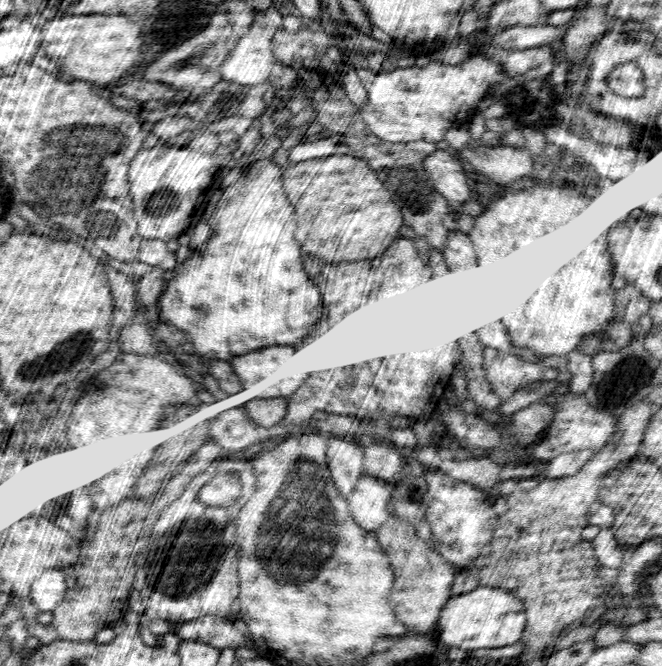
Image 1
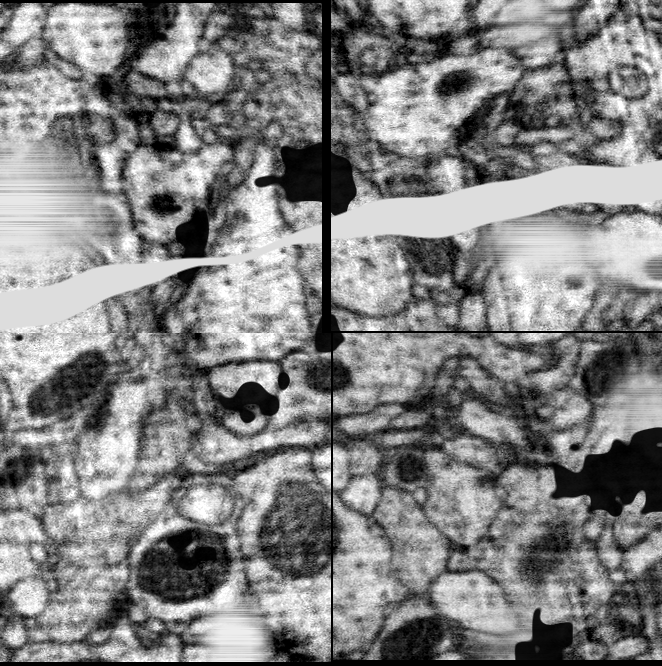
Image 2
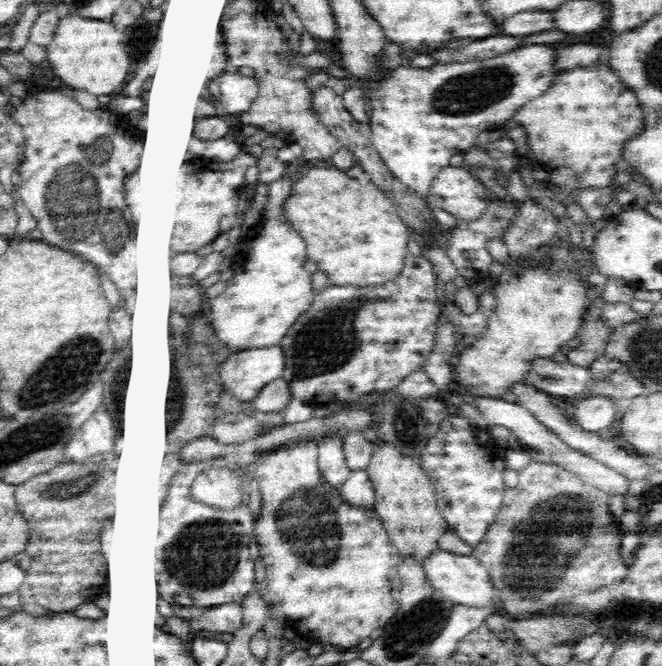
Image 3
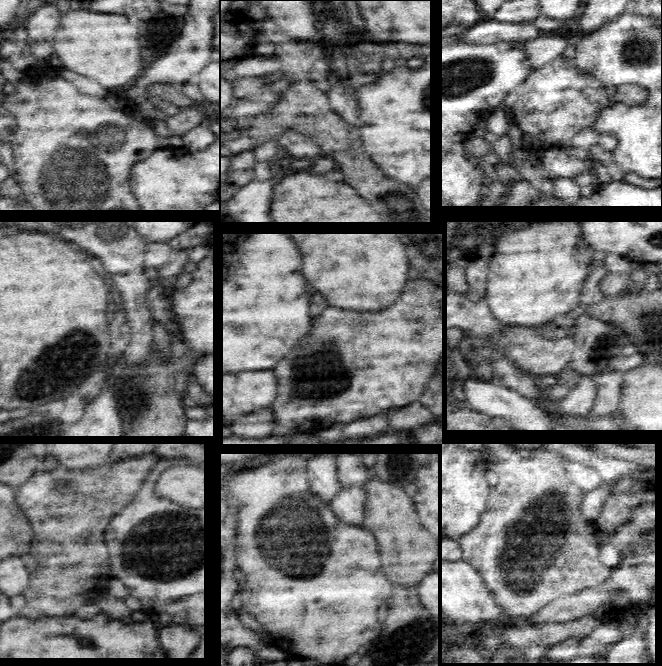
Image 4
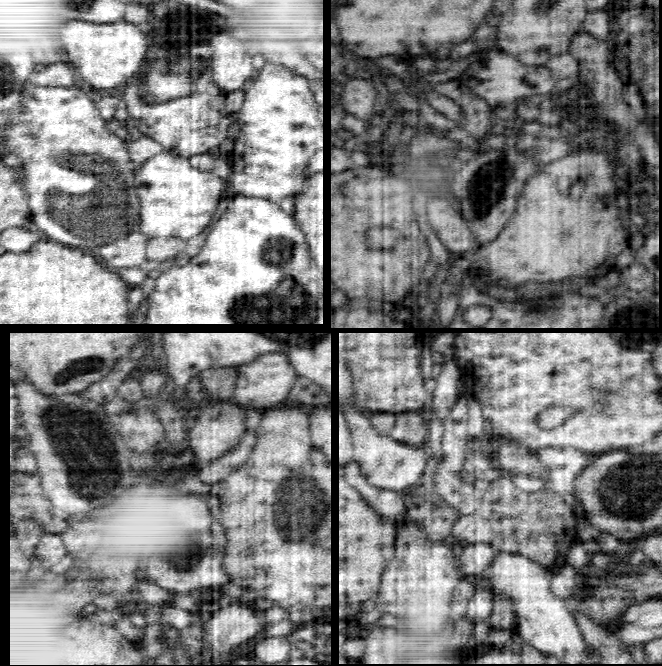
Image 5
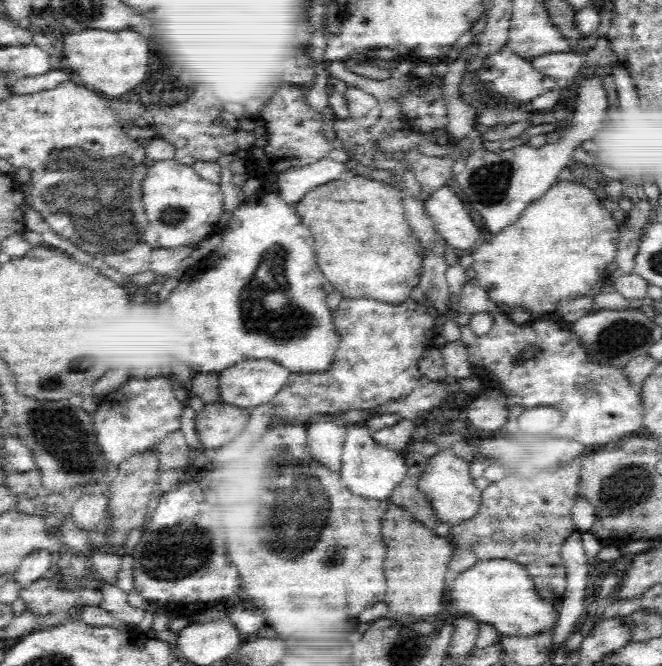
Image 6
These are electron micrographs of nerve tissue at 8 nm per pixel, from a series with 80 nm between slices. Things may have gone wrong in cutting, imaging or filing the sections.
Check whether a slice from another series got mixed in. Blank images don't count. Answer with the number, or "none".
none

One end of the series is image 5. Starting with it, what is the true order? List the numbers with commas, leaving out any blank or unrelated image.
5, 6, 1, 2, 4, 3

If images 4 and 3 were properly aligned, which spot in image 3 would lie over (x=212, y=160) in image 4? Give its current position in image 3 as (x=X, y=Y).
(x=233, y=171)

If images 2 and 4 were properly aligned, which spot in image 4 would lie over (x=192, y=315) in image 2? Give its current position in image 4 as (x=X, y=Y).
(x=192, y=300)

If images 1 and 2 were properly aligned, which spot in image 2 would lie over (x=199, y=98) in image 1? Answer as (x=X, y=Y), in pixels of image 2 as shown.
(x=175, y=99)

